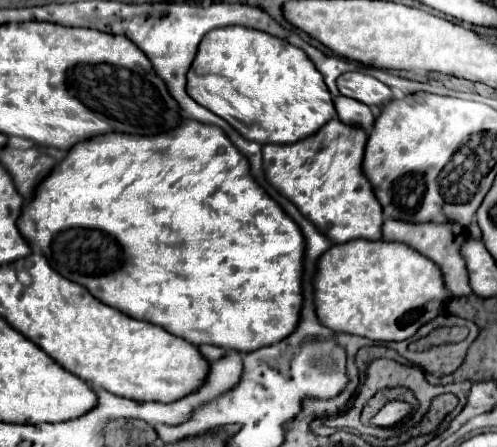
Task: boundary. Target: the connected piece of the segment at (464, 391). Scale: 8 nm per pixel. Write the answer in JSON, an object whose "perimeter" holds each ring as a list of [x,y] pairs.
{"perimeter":[[[458,383],[458,385],[446,385],[446,393],[454,393],[454,395],[458,395],[458,399],[460,399],[460,405],[466,405],[466,397],[468,397],[468,393],[470,393],[470,385],[472,383]]]}

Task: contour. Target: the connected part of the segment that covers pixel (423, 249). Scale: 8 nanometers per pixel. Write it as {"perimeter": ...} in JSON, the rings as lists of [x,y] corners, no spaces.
{"perimeter":[[[386,219],[382,225],[382,239],[384,241],[394,241],[394,243],[404,243],[408,247],[412,247],[414,251],[426,255],[430,261],[434,261],[434,265],[440,267],[442,271],[442,279],[446,283],[446,289],[454,295],[454,297],[462,297],[462,295],[470,295],[472,289],[468,285],[468,271],[466,271],[466,263],[460,255],[460,245],[466,239],[466,229],[462,229],[456,223],[406,223],[406,221],[396,221],[396,219]]]}

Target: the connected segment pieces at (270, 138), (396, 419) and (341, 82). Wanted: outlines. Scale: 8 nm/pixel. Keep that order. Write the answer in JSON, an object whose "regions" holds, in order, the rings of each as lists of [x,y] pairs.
{"regions":[[[[242,25],[214,29],[202,39],[188,71],[186,93],[198,105],[226,119],[244,139],[260,145],[294,143],[336,115],[320,71],[302,49]]],[[[388,401],[378,415],[372,419],[374,425],[378,427],[394,427],[396,423],[400,423],[402,419],[406,419],[412,413],[412,405],[406,401]]],[[[354,71],[344,73],[338,77],[336,85],[344,97],[356,99],[366,105],[384,105],[386,101],[392,99],[390,87],[364,73],[354,73]]]]}

